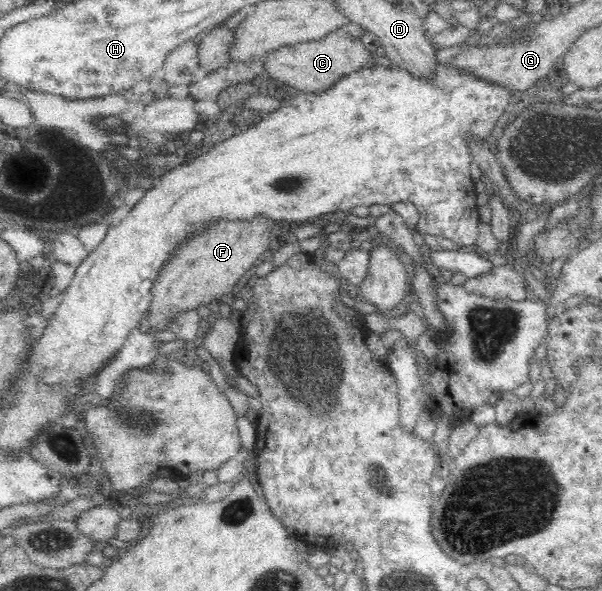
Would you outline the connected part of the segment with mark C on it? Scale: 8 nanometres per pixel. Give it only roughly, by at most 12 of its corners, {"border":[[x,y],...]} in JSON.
{"border":[[347,27],[264,55],[268,77],[320,94],[375,60]]}

